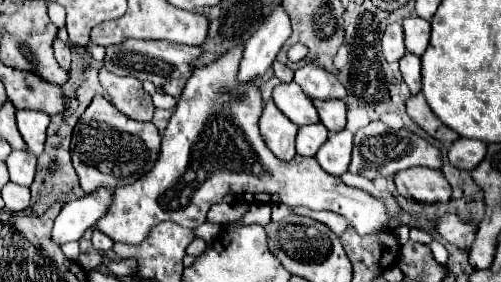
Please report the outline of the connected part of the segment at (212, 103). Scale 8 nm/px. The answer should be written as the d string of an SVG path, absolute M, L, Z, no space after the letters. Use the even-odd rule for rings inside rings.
M231 48L225 56L215 60L209 66L195 68L193 76L189 78L175 112L163 132L163 142L161 150L157 156L155 166L147 176L141 176L135 180L135 184L123 186L115 190L115 202L111 204L111 210L97 222L97 228L105 232L113 242L125 242L125 244L141 244L149 230L165 220L181 224L185 228L195 230L199 224L205 222L205 216L209 212L209 206L227 202L227 204L287 204L287 206L307 206L311 210L329 210L335 214L341 214L361 236L367 236L371 232L379 232L379 228L391 230L393 226L389 224L389 214L385 204L371 196L369 192L361 188L351 188L341 182L341 178L331 176L319 168L315 158L303 158L295 156L291 162L283 162L275 158L269 148L265 146L261 134L259 134L259 118L263 110L261 94L255 84L245 84L241 86L239 94L231 94L229 90L219 90L217 92L217 80L235 80L239 60L241 60L243 48Z

